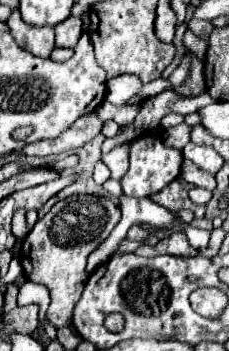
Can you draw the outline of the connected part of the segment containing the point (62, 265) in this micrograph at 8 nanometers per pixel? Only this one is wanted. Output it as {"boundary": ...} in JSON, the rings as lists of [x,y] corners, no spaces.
{"boundary":[[[88,194],[70,196],[56,202],[24,238],[20,264],[28,280],[44,284],[50,290],[50,306],[46,318],[54,328],[70,326],[72,310],[80,300],[86,284],[86,260],[100,246],[100,242],[108,238],[118,220],[120,210],[110,198]]]}

